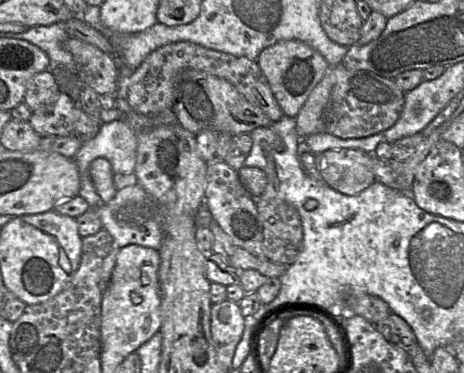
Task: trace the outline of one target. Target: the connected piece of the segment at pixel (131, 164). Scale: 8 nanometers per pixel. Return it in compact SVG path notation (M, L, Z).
M114 120L100 125L98 134L90 141L83 144L73 160L76 163L80 176L80 197L84 198L91 208L97 208L104 204L96 192L90 176L90 164L97 158L107 159L114 174L132 174L135 172L138 148L138 130L130 126L127 121Z

